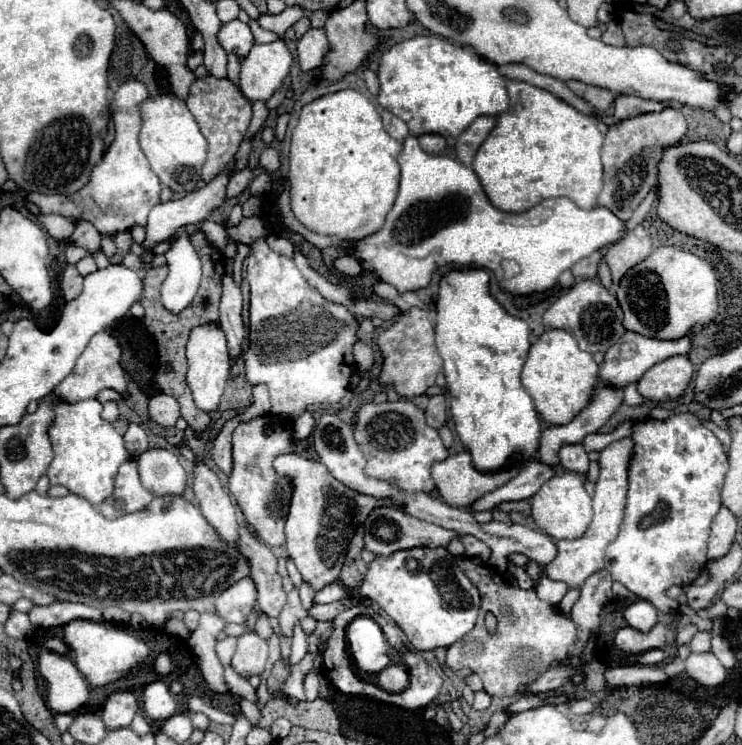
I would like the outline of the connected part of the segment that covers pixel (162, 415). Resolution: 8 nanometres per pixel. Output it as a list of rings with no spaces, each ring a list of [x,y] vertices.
[[[158,393],[150,399],[150,417],[152,421],[156,421],[162,427],[174,427],[178,417],[180,417],[180,405],[172,395],[166,393]]]

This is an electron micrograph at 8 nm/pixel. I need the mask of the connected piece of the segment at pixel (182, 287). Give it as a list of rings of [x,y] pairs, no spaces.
[[[186,227],[174,233],[172,247],[166,251],[166,265],[168,277],[162,283],[162,305],[170,313],[178,313],[190,305],[202,279],[202,263]]]

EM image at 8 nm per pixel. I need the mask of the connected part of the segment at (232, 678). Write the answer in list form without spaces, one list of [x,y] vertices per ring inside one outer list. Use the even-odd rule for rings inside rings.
[[[232,667],[224,669],[224,681],[232,695],[240,695],[240,697],[246,697],[248,701],[256,701],[256,689],[246,679],[242,679]]]

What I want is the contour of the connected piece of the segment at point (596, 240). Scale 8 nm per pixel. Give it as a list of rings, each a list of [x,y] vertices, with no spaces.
[[[416,137],[404,141],[404,149],[398,155],[400,163],[400,189],[398,197],[386,215],[386,223],[380,231],[360,239],[356,243],[356,261],[366,273],[374,273],[384,283],[390,283],[398,293],[418,291],[430,285],[432,275],[446,265],[454,267],[478,267],[494,273],[500,289],[514,295],[542,293],[556,285],[558,275],[570,269],[576,261],[598,251],[606,243],[614,243],[622,237],[624,221],[614,217],[608,209],[580,209],[568,197],[544,199],[524,213],[506,213],[496,209],[482,191],[476,173],[446,155],[430,155],[422,151]]]

